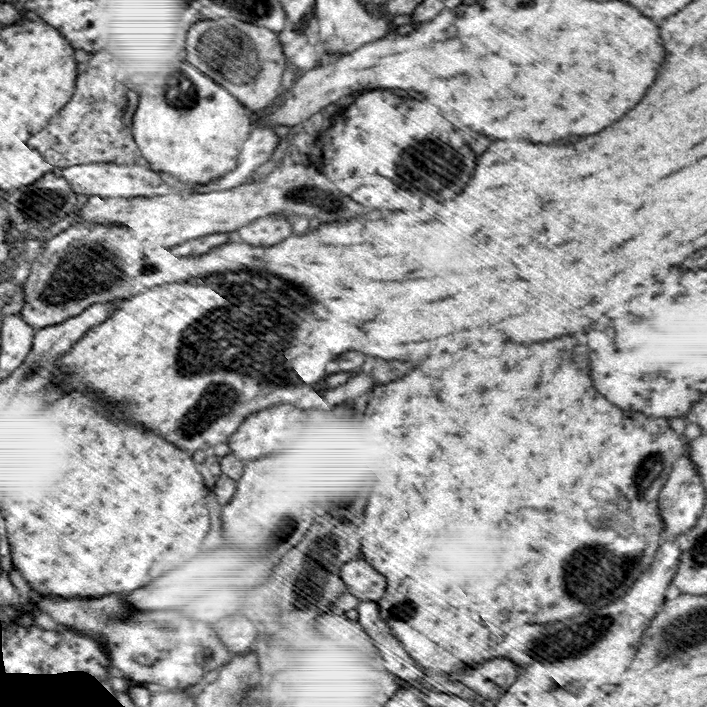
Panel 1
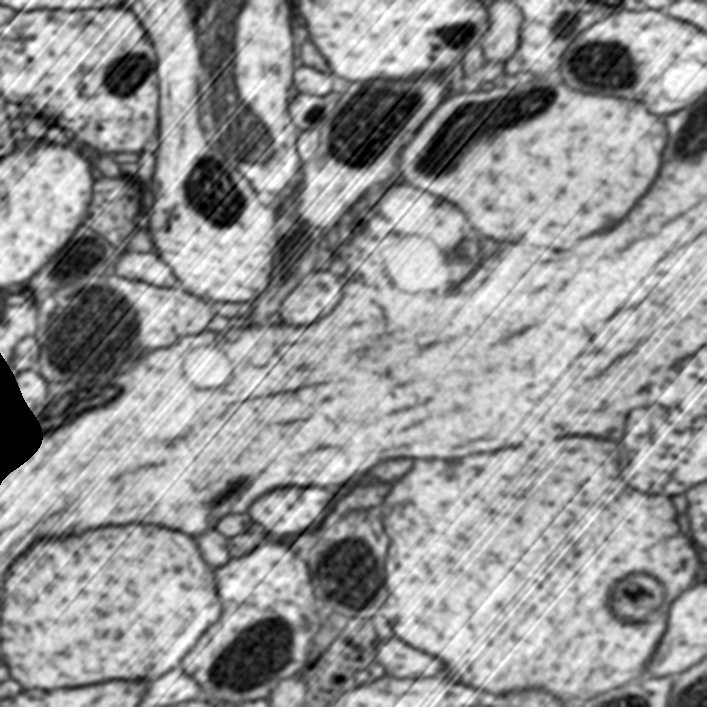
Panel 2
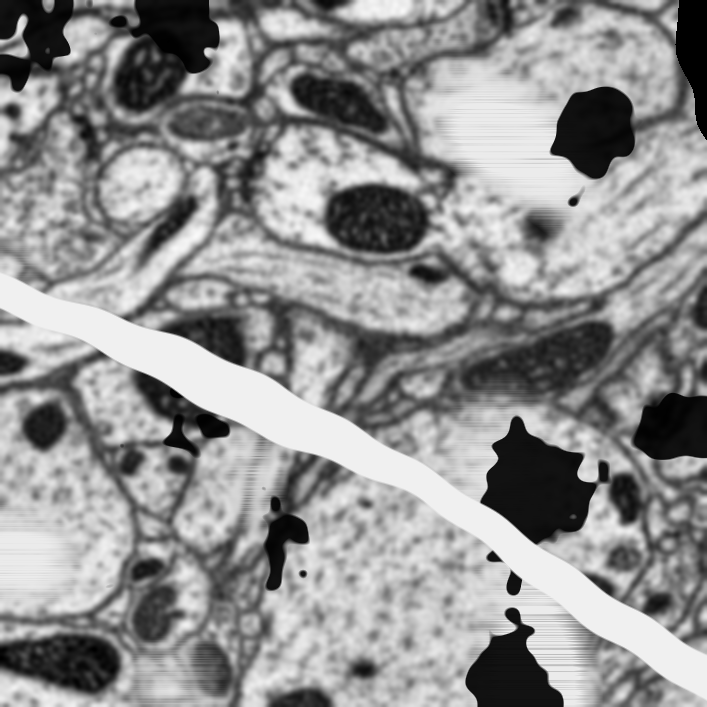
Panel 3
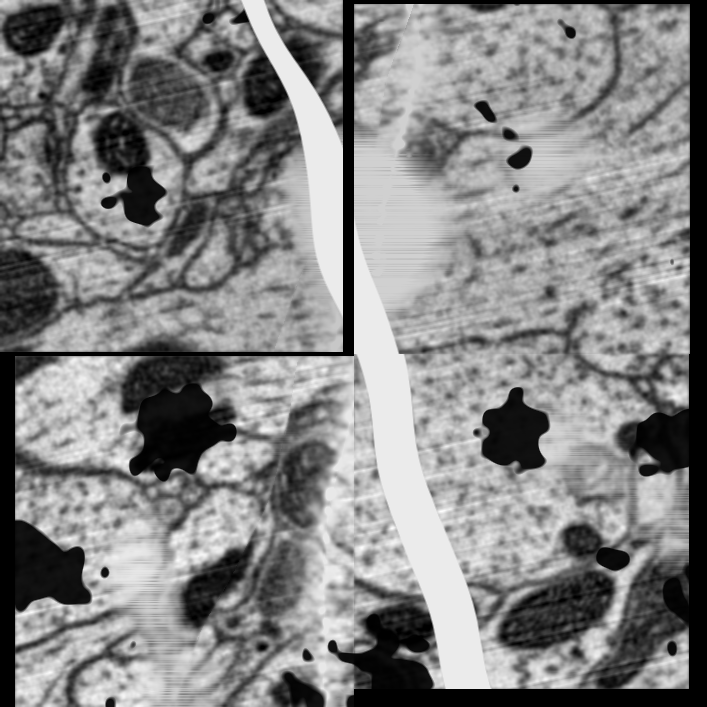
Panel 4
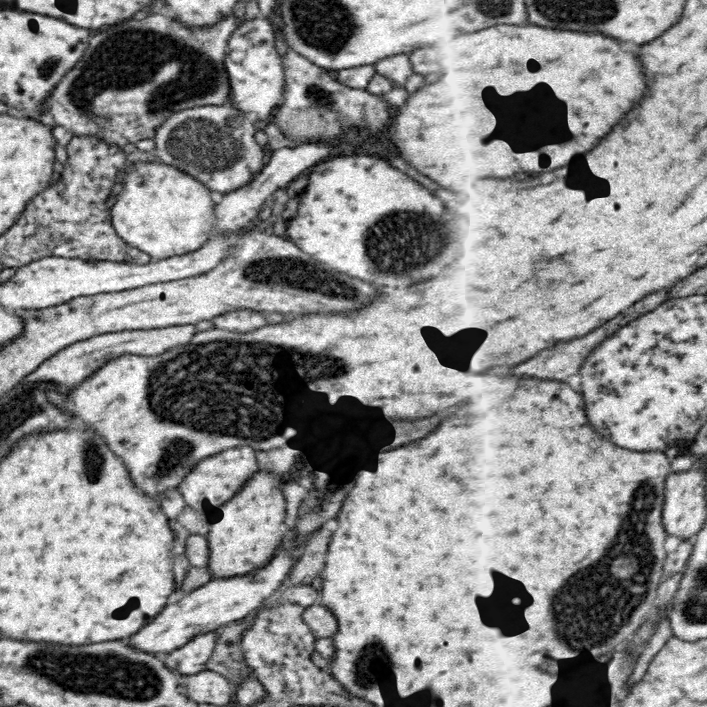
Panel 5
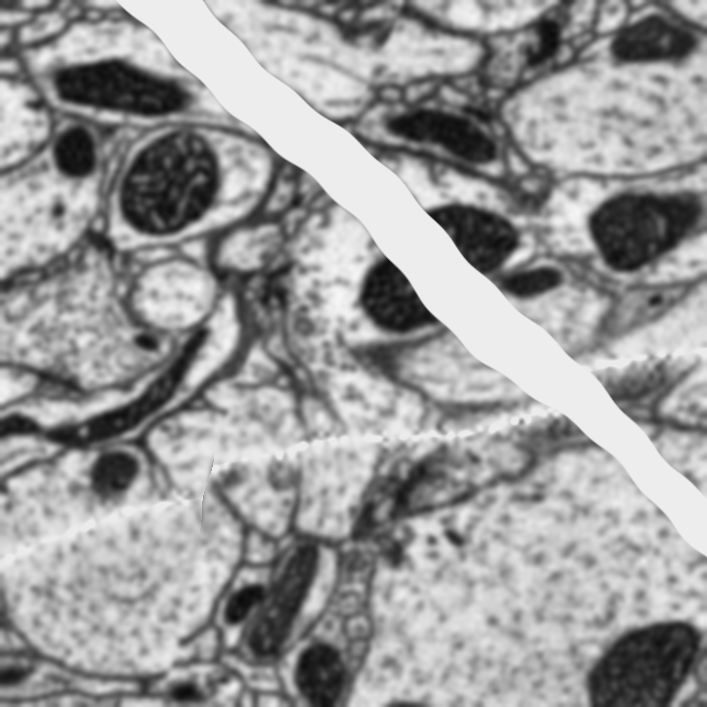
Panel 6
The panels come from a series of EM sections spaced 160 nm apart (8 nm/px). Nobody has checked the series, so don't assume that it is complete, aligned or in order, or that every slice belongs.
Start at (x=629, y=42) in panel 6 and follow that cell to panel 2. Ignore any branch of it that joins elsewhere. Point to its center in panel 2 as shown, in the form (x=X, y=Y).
(x=542, y=164)

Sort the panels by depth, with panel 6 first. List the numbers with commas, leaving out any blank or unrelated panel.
6, 3, 5, 1, 4, 2

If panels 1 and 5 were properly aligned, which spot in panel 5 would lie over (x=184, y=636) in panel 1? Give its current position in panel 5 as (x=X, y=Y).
(x=155, y=692)

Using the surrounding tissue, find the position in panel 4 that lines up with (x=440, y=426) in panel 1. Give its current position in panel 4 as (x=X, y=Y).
(x=433, y=400)

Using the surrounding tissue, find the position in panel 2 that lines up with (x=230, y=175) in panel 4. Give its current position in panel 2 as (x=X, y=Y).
(x=326, y=226)

